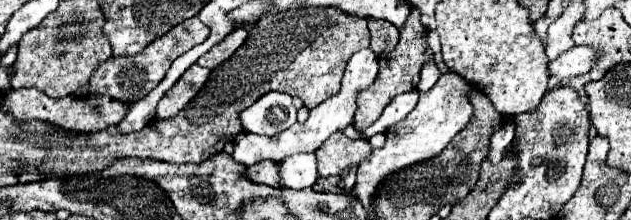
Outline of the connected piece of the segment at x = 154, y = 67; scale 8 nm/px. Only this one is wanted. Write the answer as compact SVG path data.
M197 17L187 19L185 23L179 23L177 27L173 27L173 31L167 31L161 39L155 39L153 43L149 43L149 47L145 47L145 51L141 51L141 55L131 55L129 59L125 59L125 55L121 55L121 59L107 59L105 63L101 63L101 67L97 67L97 71L93 71L89 85L93 95L109 95L113 99L119 101L131 101L135 103L137 99L143 99L151 89L155 89L165 73L169 71L171 63L187 53L191 47L203 43L209 37L209 27L205 23L201 23Z

